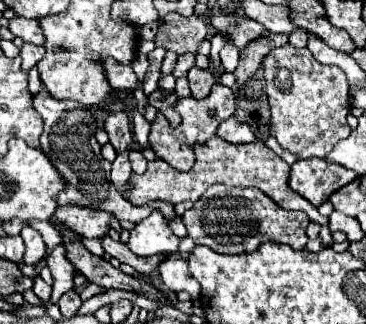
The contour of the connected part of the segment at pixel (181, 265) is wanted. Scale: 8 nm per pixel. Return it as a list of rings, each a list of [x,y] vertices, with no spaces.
[[[171,253],[167,255],[161,263],[159,263],[159,275],[165,283],[165,287],[173,293],[179,291],[187,291],[193,299],[193,305],[199,303],[199,283],[191,277],[189,267],[187,267],[187,259],[181,253]]]

